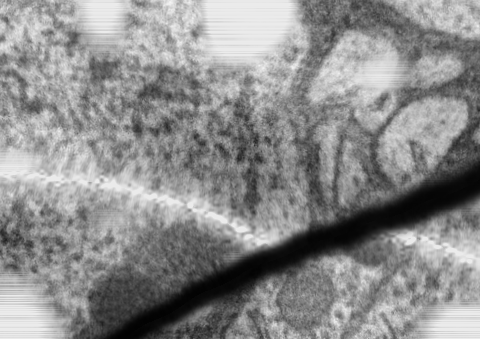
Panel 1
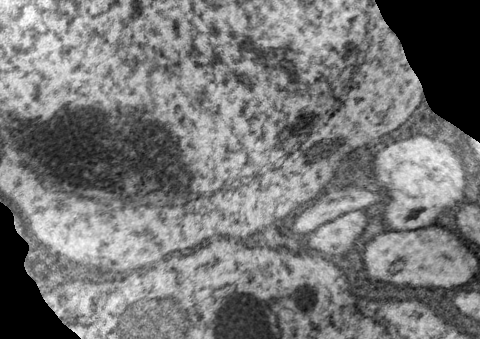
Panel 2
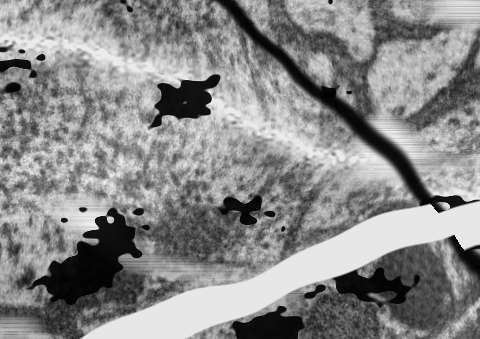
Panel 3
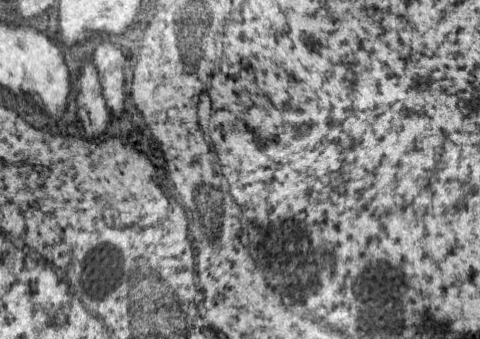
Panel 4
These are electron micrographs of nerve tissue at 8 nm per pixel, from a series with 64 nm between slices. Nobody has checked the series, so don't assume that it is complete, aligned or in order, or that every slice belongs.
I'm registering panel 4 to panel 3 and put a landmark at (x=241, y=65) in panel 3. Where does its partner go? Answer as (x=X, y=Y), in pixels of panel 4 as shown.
(x=223, y=95)

